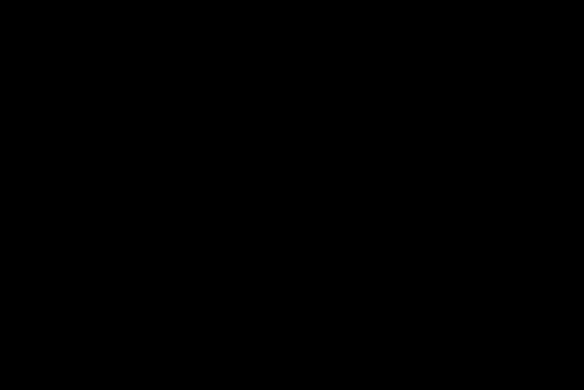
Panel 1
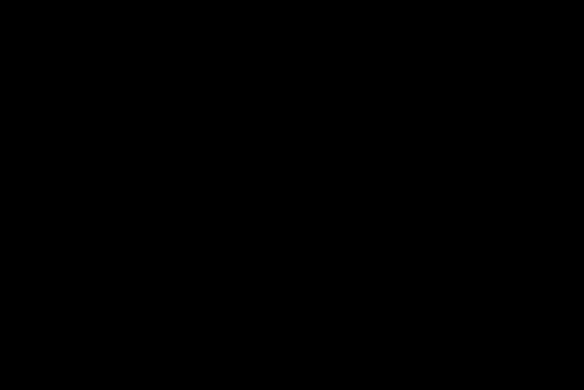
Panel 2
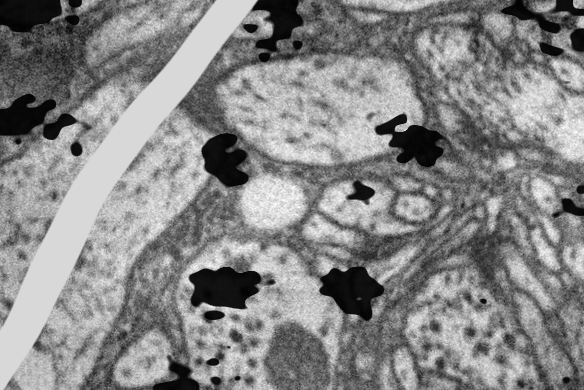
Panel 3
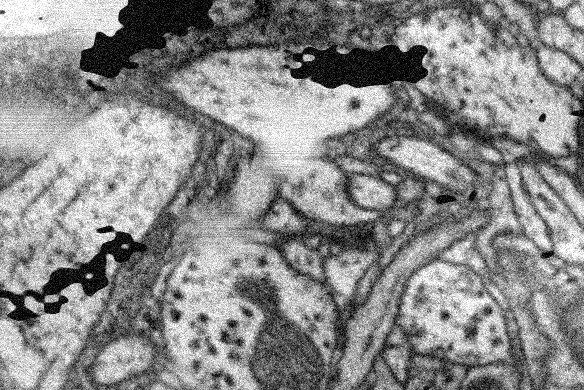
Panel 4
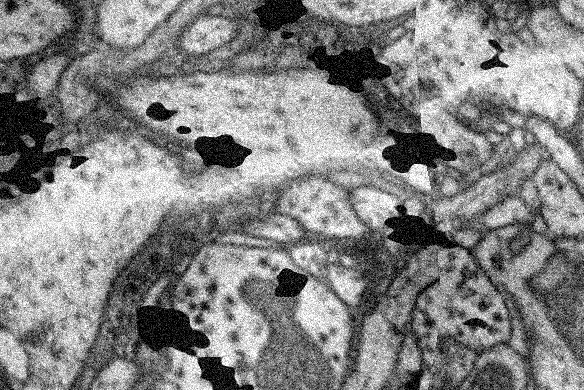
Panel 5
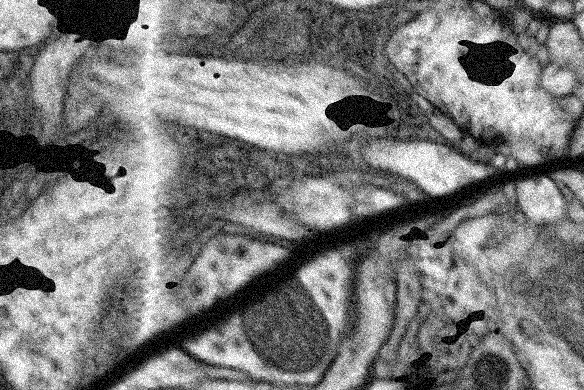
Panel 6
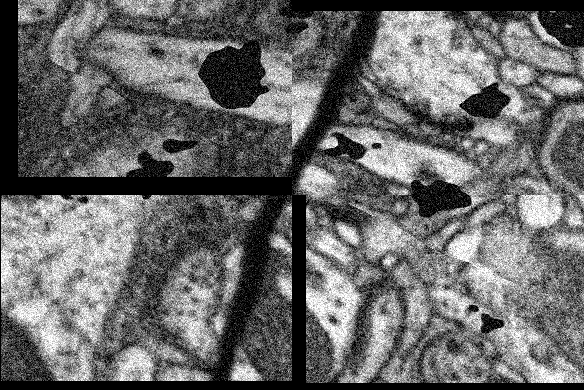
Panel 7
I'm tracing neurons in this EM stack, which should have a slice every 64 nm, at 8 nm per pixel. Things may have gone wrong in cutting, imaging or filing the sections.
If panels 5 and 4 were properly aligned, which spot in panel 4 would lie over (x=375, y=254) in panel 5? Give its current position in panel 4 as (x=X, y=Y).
(x=364, y=240)

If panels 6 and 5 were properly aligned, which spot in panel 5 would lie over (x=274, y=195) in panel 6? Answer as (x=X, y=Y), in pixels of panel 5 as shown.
(x=260, y=202)

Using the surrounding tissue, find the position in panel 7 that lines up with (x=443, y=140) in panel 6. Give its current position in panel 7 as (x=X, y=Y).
(x=391, y=126)

